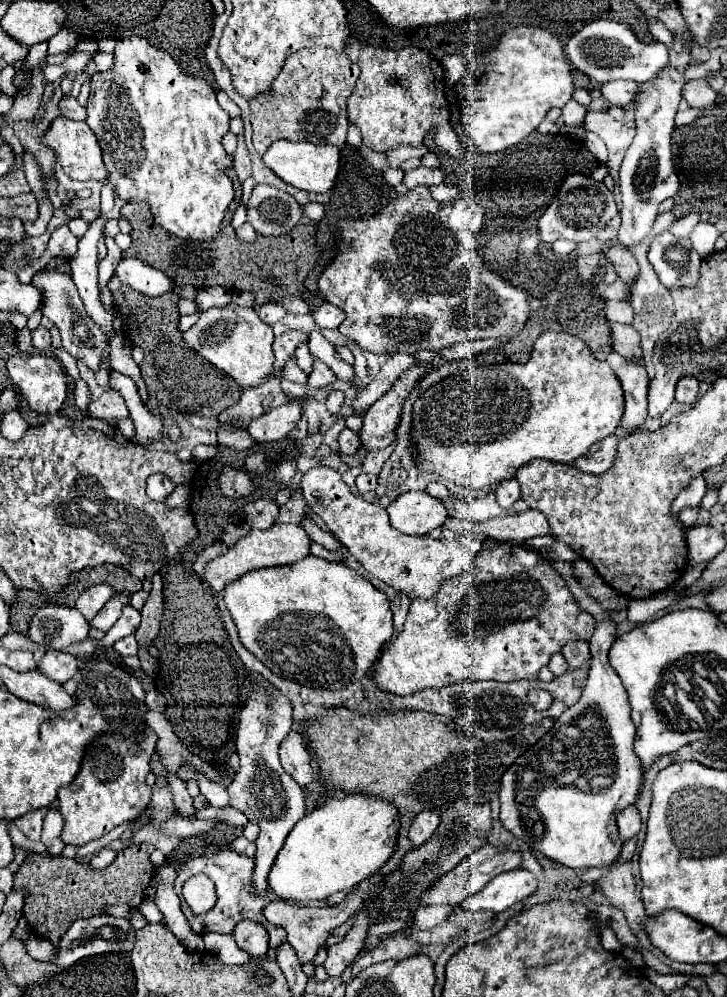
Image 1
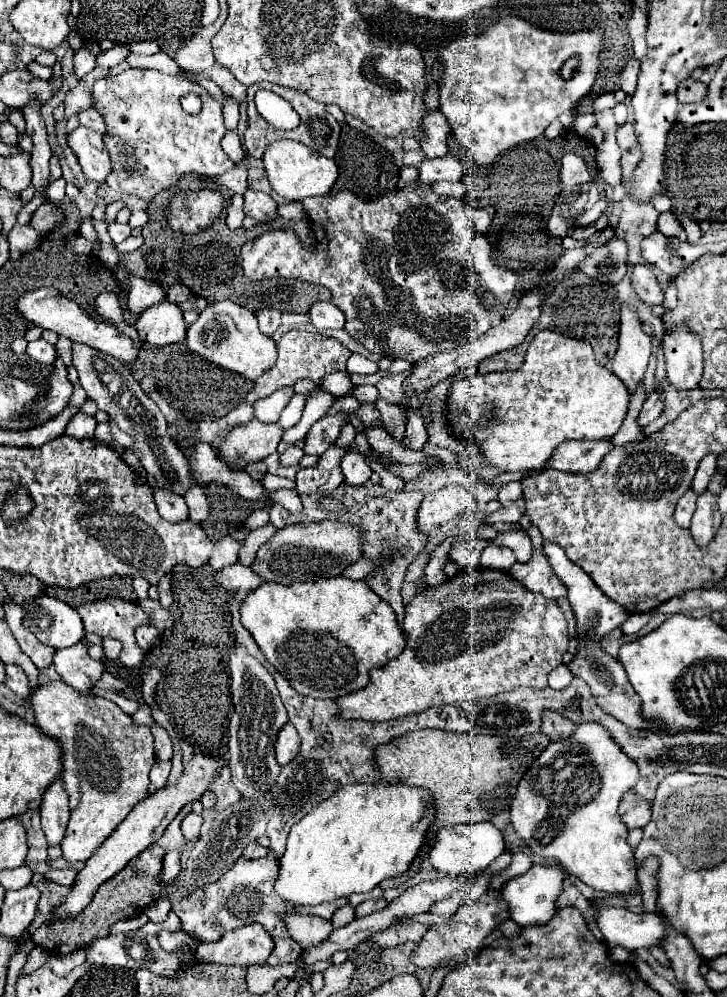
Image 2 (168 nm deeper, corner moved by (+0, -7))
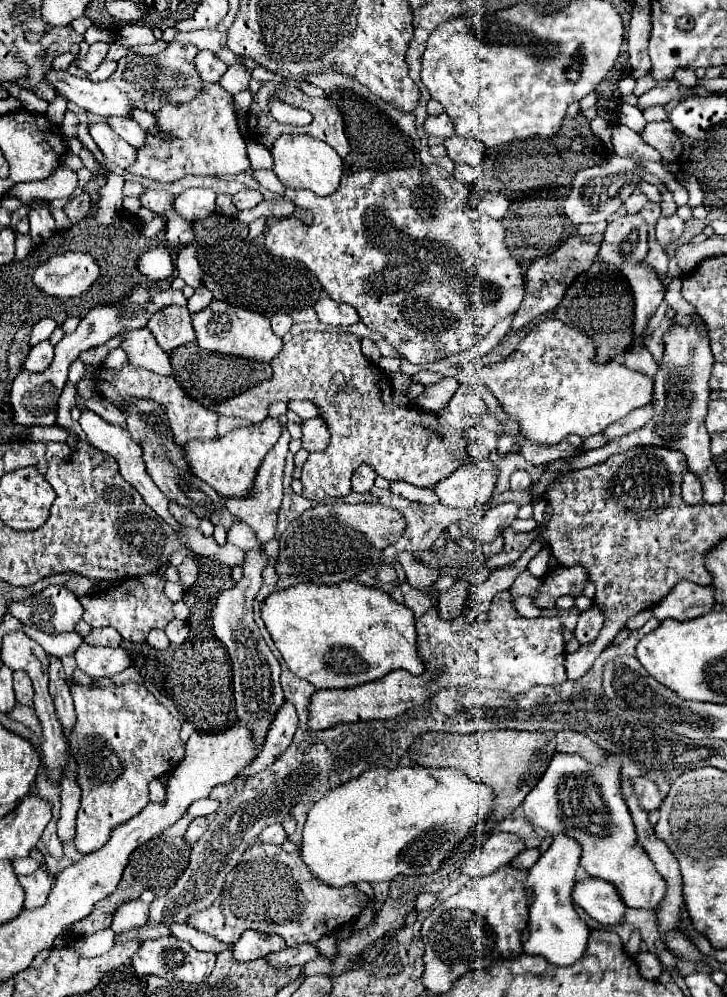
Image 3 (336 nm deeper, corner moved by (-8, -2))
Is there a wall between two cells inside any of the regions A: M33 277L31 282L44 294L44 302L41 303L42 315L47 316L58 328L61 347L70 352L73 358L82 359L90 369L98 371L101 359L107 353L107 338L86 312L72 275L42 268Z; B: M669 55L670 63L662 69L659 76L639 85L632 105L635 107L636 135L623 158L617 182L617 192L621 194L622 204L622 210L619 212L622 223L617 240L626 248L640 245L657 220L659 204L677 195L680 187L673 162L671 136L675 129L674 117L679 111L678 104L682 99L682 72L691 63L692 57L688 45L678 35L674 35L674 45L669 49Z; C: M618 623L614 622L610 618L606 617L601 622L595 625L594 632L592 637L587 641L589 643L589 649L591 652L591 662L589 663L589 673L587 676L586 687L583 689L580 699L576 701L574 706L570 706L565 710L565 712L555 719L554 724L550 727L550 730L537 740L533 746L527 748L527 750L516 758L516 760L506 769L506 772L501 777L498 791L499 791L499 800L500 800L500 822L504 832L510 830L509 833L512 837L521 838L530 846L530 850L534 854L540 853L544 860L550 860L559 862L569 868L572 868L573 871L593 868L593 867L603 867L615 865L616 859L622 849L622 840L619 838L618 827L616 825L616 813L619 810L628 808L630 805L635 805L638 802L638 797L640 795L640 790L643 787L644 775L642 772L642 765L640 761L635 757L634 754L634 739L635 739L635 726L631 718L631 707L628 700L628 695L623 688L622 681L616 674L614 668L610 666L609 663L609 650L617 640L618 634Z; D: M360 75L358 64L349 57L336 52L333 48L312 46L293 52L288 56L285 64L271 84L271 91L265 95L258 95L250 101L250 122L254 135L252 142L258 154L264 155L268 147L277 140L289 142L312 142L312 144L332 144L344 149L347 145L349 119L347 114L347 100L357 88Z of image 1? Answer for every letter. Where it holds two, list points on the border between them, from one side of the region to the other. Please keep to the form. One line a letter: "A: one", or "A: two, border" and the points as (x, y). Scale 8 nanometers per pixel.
A: one
B: one
C: one
D: one

